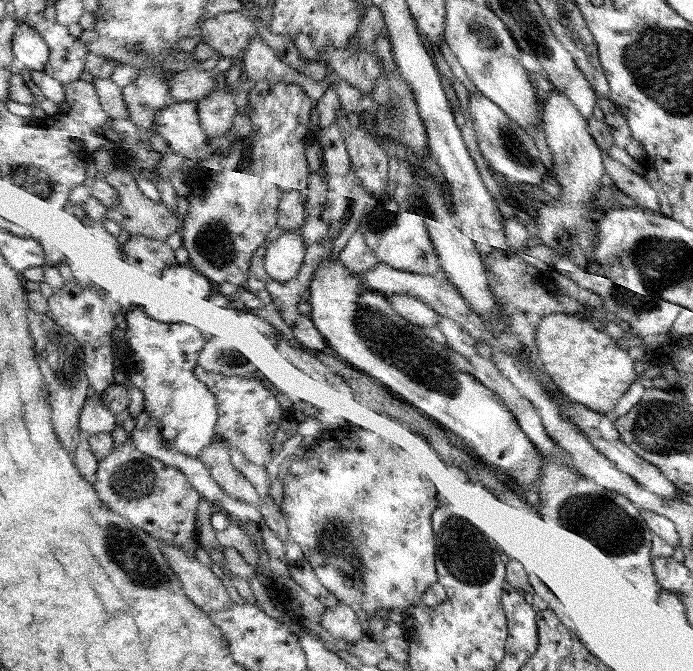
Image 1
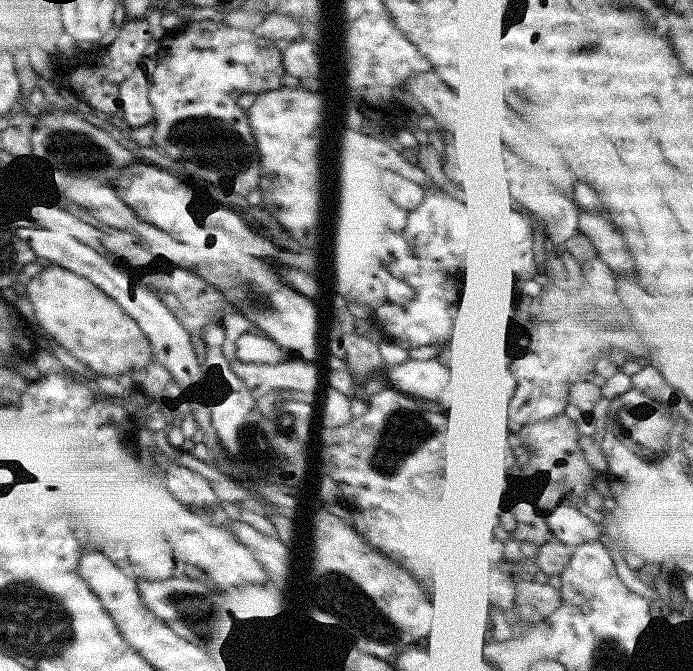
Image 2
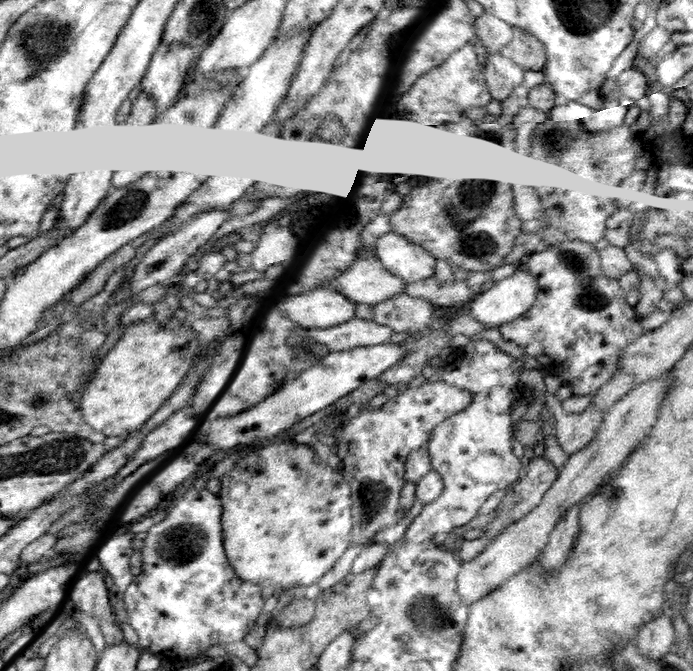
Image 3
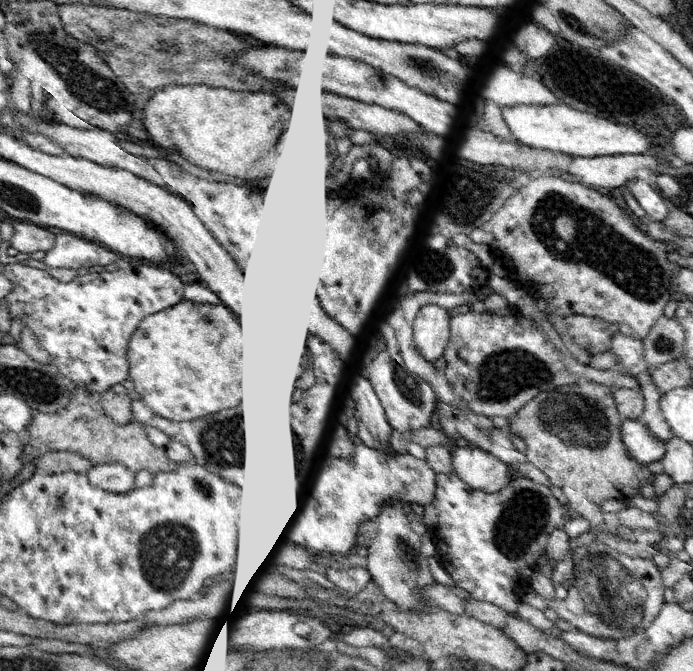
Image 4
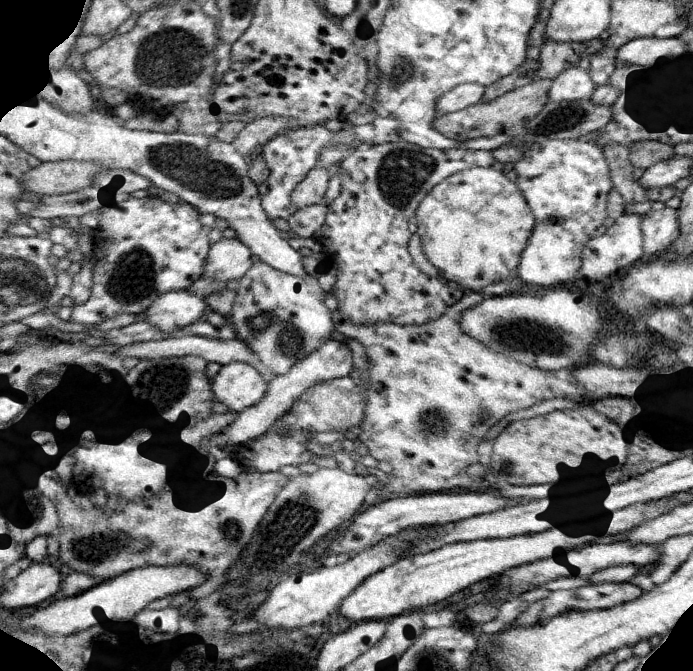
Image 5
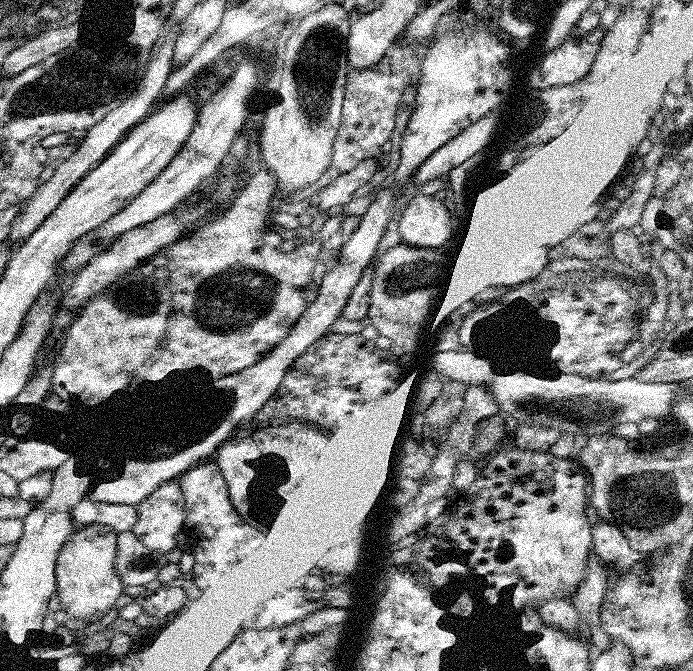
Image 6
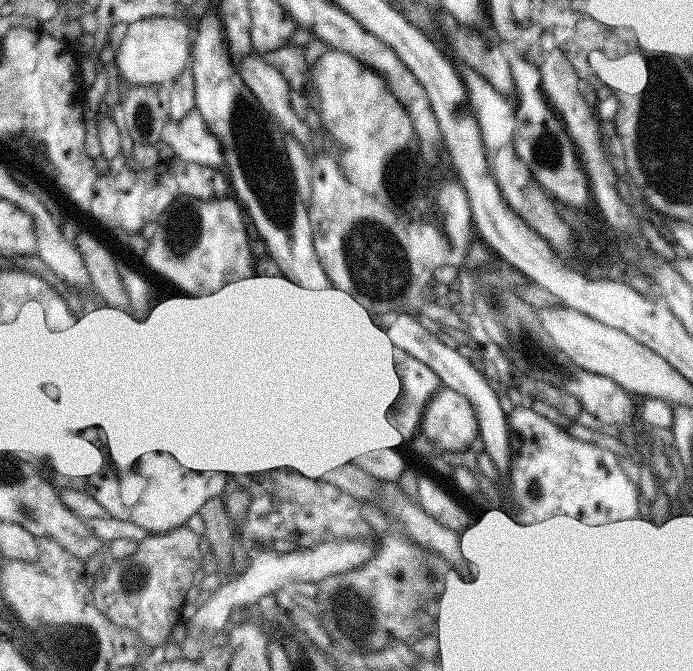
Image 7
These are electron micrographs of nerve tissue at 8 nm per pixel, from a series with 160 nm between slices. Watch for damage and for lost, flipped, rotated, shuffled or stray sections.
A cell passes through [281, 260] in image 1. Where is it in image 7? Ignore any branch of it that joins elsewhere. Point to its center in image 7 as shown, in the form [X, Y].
[450, 421]

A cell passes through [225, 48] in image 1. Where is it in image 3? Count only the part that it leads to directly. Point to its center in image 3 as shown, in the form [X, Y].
[529, 53]

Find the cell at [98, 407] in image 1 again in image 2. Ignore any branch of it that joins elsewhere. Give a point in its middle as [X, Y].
[599, 275]

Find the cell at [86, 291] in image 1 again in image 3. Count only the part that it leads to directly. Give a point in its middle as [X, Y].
[579, 328]

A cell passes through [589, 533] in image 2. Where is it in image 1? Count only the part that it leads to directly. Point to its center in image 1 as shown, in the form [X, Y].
[177, 122]

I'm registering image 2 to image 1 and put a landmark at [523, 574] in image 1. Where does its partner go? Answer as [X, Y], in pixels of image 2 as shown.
[134, 141]

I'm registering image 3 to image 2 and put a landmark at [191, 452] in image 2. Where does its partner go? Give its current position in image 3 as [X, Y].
[223, 243]

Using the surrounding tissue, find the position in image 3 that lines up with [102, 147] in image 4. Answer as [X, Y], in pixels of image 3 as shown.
[74, 497]

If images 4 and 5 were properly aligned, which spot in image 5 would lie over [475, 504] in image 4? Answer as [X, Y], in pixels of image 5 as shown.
[174, 269]

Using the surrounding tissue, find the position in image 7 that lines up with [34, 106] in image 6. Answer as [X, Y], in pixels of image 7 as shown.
[655, 79]

